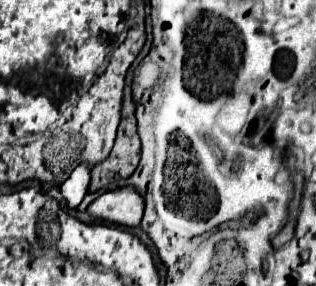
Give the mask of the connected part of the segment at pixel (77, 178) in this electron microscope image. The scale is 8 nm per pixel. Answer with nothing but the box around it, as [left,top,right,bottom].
[61,164,91,210]

